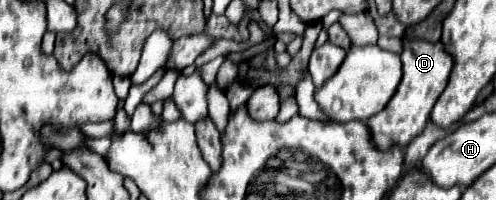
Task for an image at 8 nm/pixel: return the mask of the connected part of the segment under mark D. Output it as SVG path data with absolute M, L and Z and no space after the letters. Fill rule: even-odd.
M416 37L404 39L402 65L404 65L404 75L402 75L396 95L390 99L390 103L380 113L368 119L368 127L380 149L388 149L392 143L398 143L400 147L404 147L426 127L432 107L442 95L442 91L446 89L448 77L454 67L452 55L444 49L442 43L428 43Z

